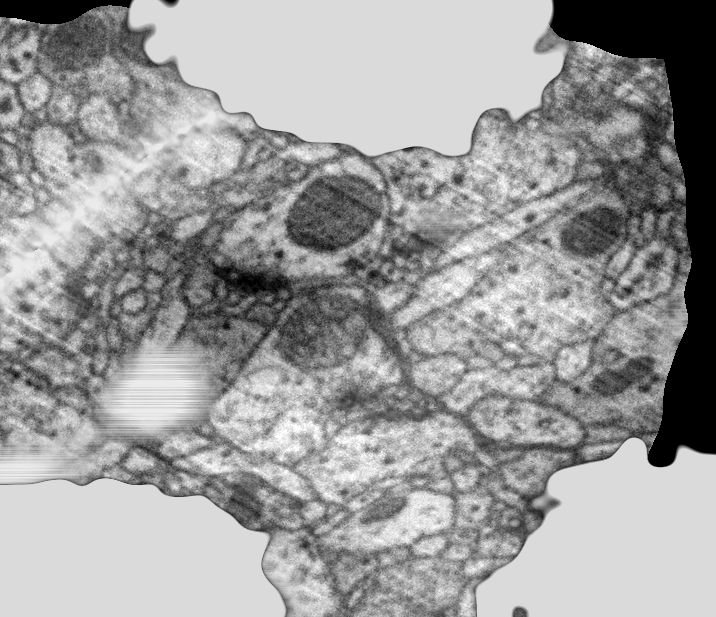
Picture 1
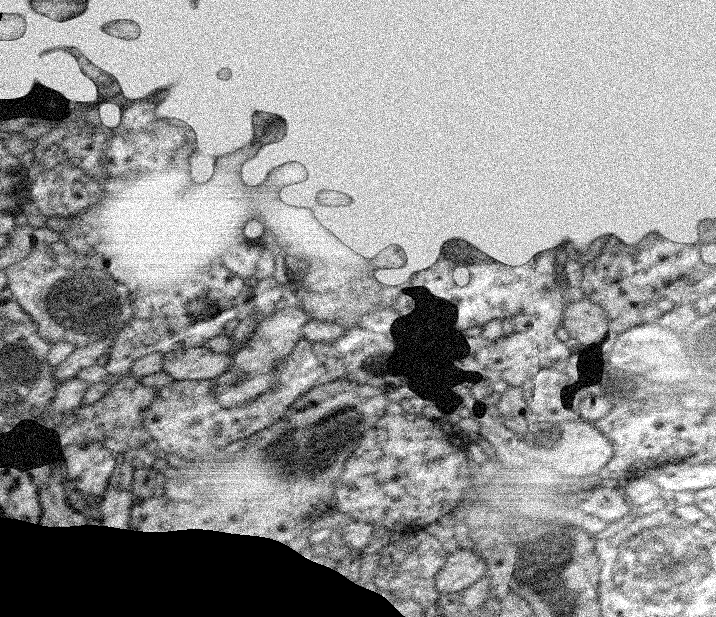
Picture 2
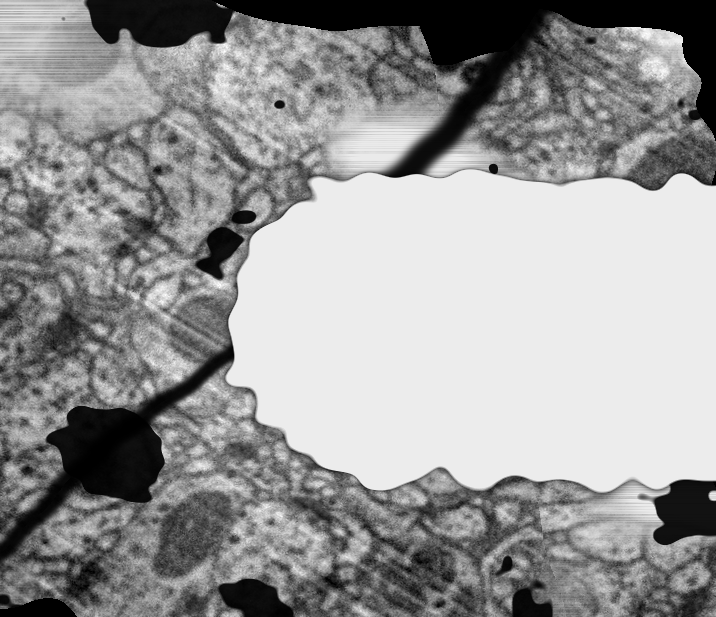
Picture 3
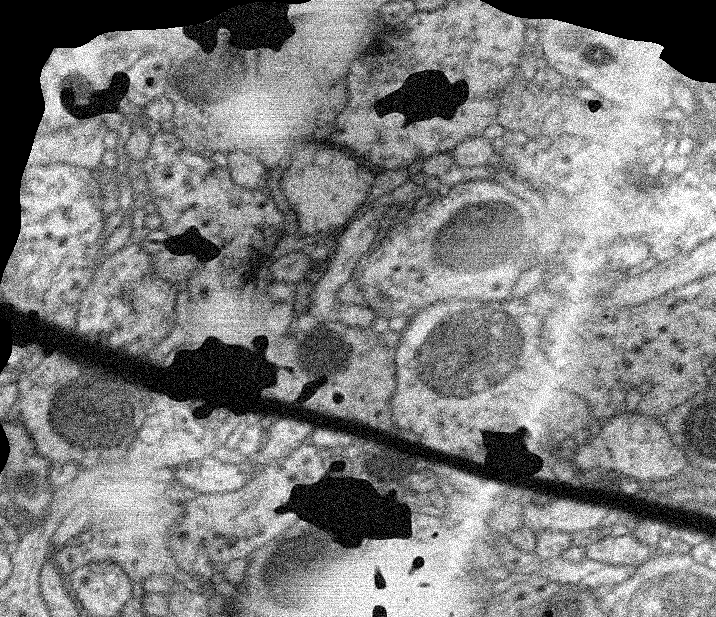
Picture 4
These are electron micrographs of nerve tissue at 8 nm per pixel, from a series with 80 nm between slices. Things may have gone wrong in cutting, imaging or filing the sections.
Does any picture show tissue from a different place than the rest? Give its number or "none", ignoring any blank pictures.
none

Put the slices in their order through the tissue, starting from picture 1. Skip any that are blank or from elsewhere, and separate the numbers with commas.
1, 4, 2, 3

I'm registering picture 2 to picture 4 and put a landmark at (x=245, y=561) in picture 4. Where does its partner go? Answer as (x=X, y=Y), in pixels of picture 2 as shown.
(x=235, y=444)

